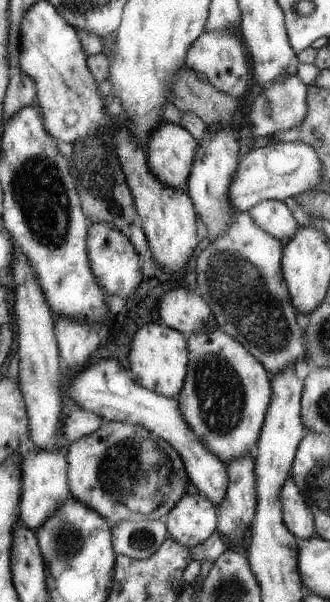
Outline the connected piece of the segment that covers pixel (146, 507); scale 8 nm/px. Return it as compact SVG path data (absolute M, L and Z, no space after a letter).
M104 421L101 428L72 442L65 450L68 462L70 494L81 504L98 512L109 524L121 521L164 519L168 512L185 495L190 482L179 452L165 439L139 425L121 421Z

